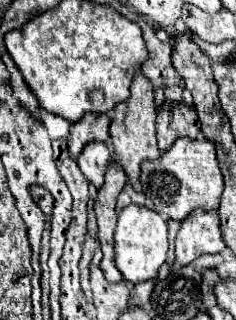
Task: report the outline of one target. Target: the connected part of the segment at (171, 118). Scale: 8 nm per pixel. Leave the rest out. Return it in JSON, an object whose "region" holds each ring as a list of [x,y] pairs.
{"region":[[[165,100],[161,104],[161,108],[157,110],[159,150],[167,152],[179,136],[187,136],[191,140],[201,138],[201,126],[199,126],[199,120],[197,120],[195,106],[185,104],[185,102],[169,104]]]}

